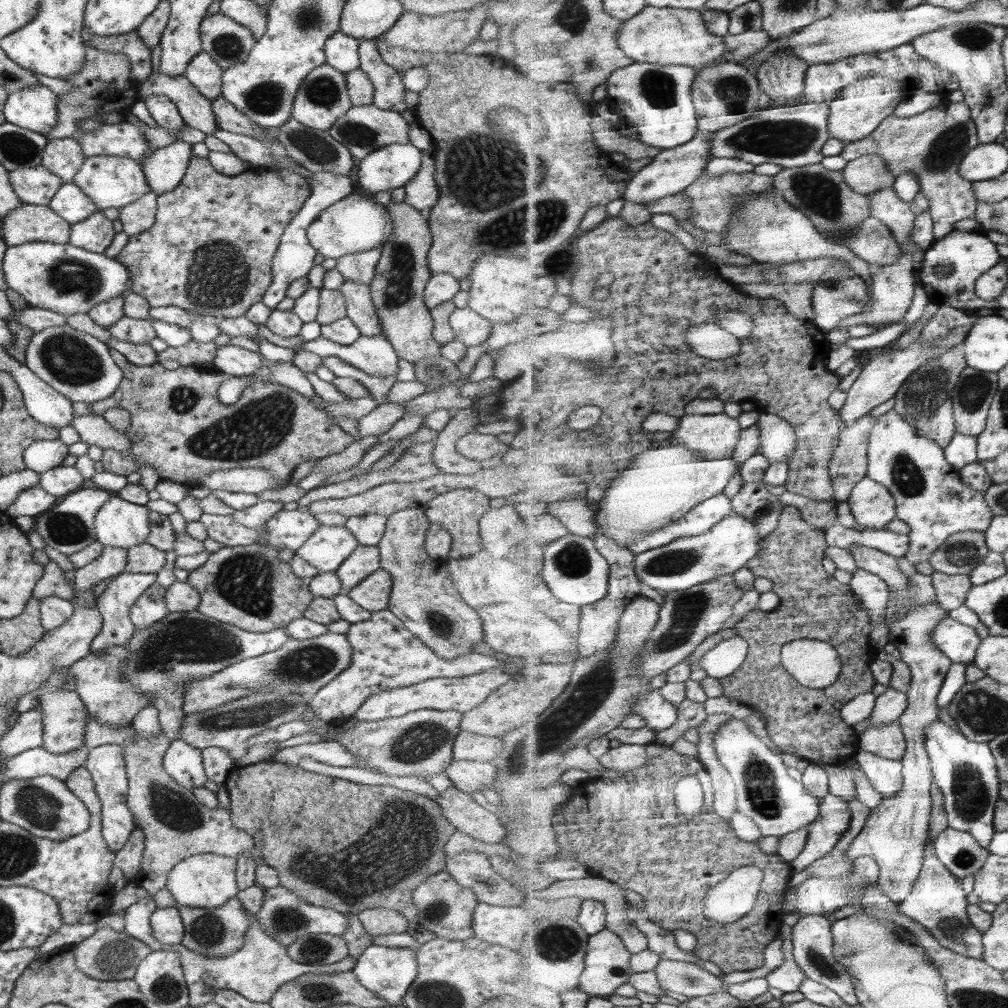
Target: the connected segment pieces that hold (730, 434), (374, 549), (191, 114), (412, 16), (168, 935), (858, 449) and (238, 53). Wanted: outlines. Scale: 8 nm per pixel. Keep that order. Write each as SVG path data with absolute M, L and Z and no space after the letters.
M685 414L680 429L674 431L672 441L684 444L692 451L705 454L708 459L734 457L736 446L742 440L740 419L722 414Z
M358 545L346 560L335 570L342 586L342 593L347 593L366 576L380 569L380 553L377 546Z
M158 70L140 82L138 92L142 101L152 94L169 98L177 106L187 127L201 130L206 135L212 135L218 129L211 101L202 96L183 74L172 76Z
M476 5L470 10L447 12L442 16L428 16L405 11L392 25L392 28L383 34L384 42L388 46L398 46L406 48L406 50L412 49L416 52L462 52L466 45L480 38L481 28L486 18L488 18L488 11L486 10L488 10L486 5Z
M168 906L168 908L157 907L150 916L150 926L154 937L161 944L168 944L169 946L181 944L185 936L179 910L174 906Z
M868 414L858 419L852 427L844 429L831 467L836 500L850 500L856 485L869 477L869 447L872 430L876 428L878 420L879 417Z
M220 11L202 19L200 34L201 50L208 53L223 69L248 58L256 42L246 26L238 24Z

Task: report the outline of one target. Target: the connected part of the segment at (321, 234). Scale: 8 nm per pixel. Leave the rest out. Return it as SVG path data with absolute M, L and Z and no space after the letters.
M352 191L350 195L340 199L328 208L320 211L316 219L307 228L308 242L316 249L319 258L335 258L366 252L372 248L381 248L390 240L394 223L390 219L387 207L378 203L372 194Z

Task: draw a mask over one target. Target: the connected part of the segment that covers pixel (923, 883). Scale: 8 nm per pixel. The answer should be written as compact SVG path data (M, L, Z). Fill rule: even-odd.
M937 783L933 788L934 812L931 819L931 839L927 845L927 856L925 858L924 871L921 873L916 889L912 894L900 903L902 913L920 921L928 927L936 939L945 948L951 949L957 954L974 958L985 958L985 932L972 923L971 914L968 908L968 892L964 889L963 880L955 876L943 860L940 860L936 851L936 844L939 837L951 828L947 806L945 805L945 794Z

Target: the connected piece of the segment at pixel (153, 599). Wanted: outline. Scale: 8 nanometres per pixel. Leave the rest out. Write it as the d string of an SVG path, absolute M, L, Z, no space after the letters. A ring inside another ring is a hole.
M155 582L139 596L131 607L130 620L136 629L144 629L162 620L168 613L165 604L165 588Z

